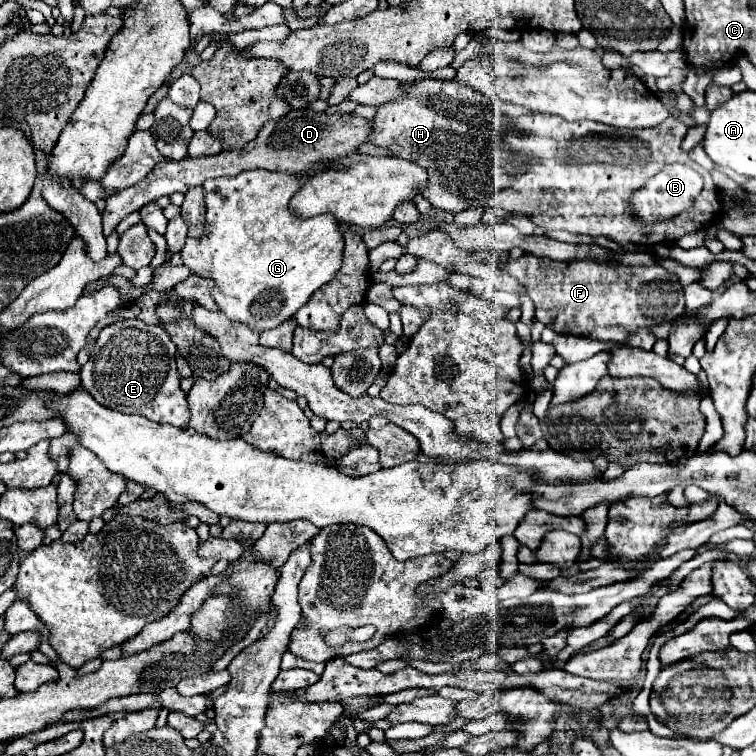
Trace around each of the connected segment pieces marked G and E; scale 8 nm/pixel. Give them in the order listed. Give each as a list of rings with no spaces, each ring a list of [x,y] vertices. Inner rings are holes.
[[[251,170],[239,176],[205,180],[205,232],[201,238],[187,238],[181,250],[183,262],[193,274],[215,282],[211,294],[221,312],[225,312],[229,320],[241,322],[255,332],[277,328],[281,322],[293,318],[311,294],[331,282],[341,268],[343,238],[339,222],[327,214],[299,220],[297,216],[291,216],[287,208],[291,196],[299,190],[299,184],[299,176],[267,170]]]
[[[123,320],[101,330],[87,364],[81,368],[83,388],[101,404],[125,414],[141,414],[157,424],[185,426],[189,406],[185,392],[179,388],[175,366],[175,344],[169,334],[143,320]]]

